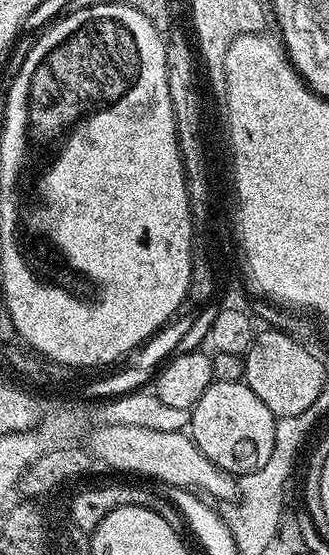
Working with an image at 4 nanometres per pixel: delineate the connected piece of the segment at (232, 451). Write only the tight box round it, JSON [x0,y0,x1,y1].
[189,380,276,475]

